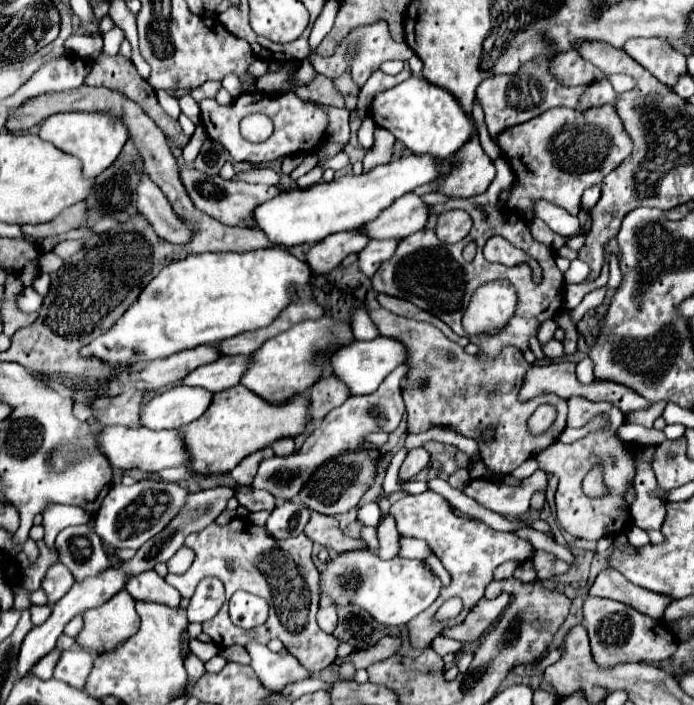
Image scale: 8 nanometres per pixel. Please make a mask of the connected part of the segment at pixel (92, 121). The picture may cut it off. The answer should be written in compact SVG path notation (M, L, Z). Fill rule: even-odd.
M61 112L49 116L41 124L39 136L57 148L63 148L63 152L77 156L83 162L83 174L93 178L115 162L129 138L129 132L125 122L117 120L117 116L109 116L109 112Z

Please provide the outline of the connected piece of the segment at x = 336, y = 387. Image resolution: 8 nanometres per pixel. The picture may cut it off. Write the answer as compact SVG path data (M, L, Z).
M331 372L313 384L309 394L311 394L311 416L317 422L329 410L333 410L341 402L345 402L351 392L349 392L347 384L343 380L339 380L337 376L333 376L333 372Z

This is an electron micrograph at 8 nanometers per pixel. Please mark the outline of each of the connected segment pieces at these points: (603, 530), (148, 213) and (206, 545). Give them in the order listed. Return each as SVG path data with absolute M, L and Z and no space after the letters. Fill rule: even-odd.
M577 396L569 398L567 406L569 406L567 426L579 428L587 422L587 418L595 416L597 412L607 412L609 414L609 430L605 428L603 432L589 434L587 438L577 440L573 444L555 442L535 456L539 460L541 470L551 472L559 478L559 488L555 494L557 520L565 532L569 532L575 538L585 538L585 540L599 540L603 536L613 536L619 530L625 532L631 524L631 516L629 516L629 510L625 504L625 492L629 490L629 484L633 484L633 480L635 480L637 456L633 456L631 450L627 448L627 442L623 442L617 436L617 428L621 426L619 424L619 410L609 402L591 402L591 400L577 398ZM595 462L603 462L605 484L611 490L609 496L603 496L603 498L589 498L581 490L581 480L585 478L585 474L591 470L591 466Z
M141 176L137 188L137 210L149 220L149 224L153 224L157 236L169 240L169 244L189 242L189 228L185 228L185 222L173 212L173 208L169 208L167 196L149 180L149 176Z
M235 516L229 524L219 526L219 524L209 524L201 532L193 532L185 538L185 546L195 552L195 562L193 566L181 574L167 574L167 582L175 586L181 597L190 599L205 576L215 576L225 584L227 590L227 600L223 608L217 612L217 616L209 622L203 624L203 632L213 638L213 642L219 648L227 648L233 644L247 646L249 640L259 640L261 644L267 644L273 638L279 638L285 648L301 660L305 668L311 672L319 672L325 666L329 666L339 648L339 640L331 634L325 634L319 630L315 622L315 612L319 606L319 592L321 592L321 580L319 572L311 560L311 550L313 550L313 540L309 540L305 534L299 534L295 538L287 540L277 540L269 536L265 526L255 526L247 518ZM237 590L247 590L255 596L261 596L269 604L269 618L263 626L255 628L253 632L237 628L229 620L229 599L233 592Z

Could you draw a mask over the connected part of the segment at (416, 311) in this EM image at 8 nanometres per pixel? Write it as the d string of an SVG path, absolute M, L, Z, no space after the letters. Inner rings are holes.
M379 294L377 300L379 300L379 304L381 304L385 310L389 310L389 312L393 312L393 314L397 314L397 316L435 324L435 326L437 326L447 338L451 338L453 342L459 342L461 346L467 344L467 338L457 336L455 332L449 332L449 328L445 328L445 322L441 322L441 320L435 318L433 314L429 314L429 312L425 312L425 310L421 310L421 308L417 308L417 306L413 306L413 304L409 304L407 300L401 300L401 298L395 298L395 296L385 296L385 294Z

